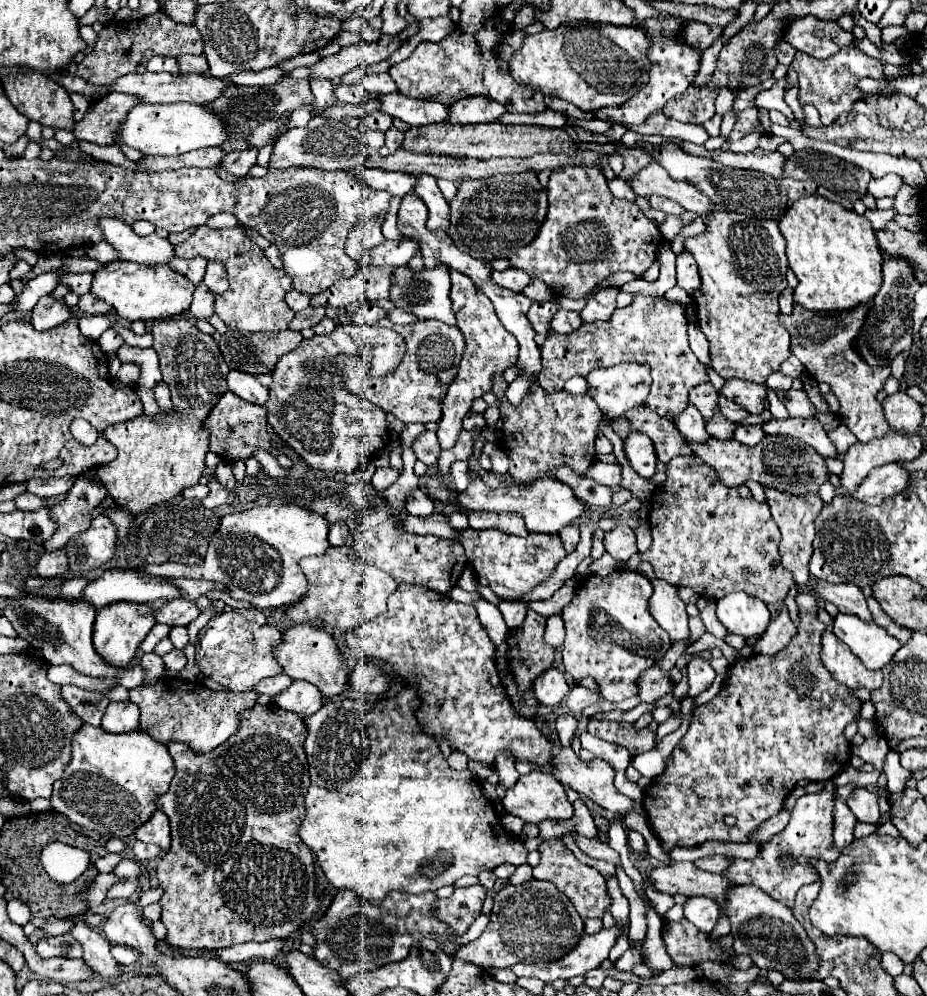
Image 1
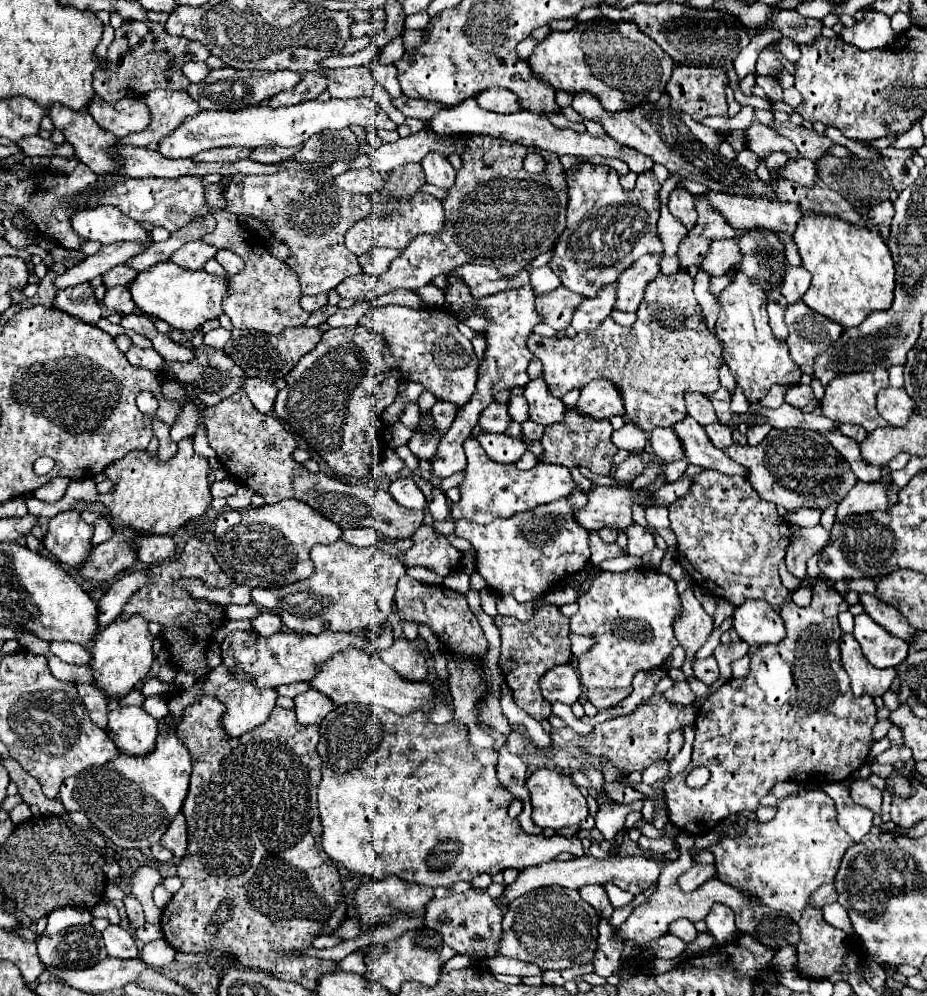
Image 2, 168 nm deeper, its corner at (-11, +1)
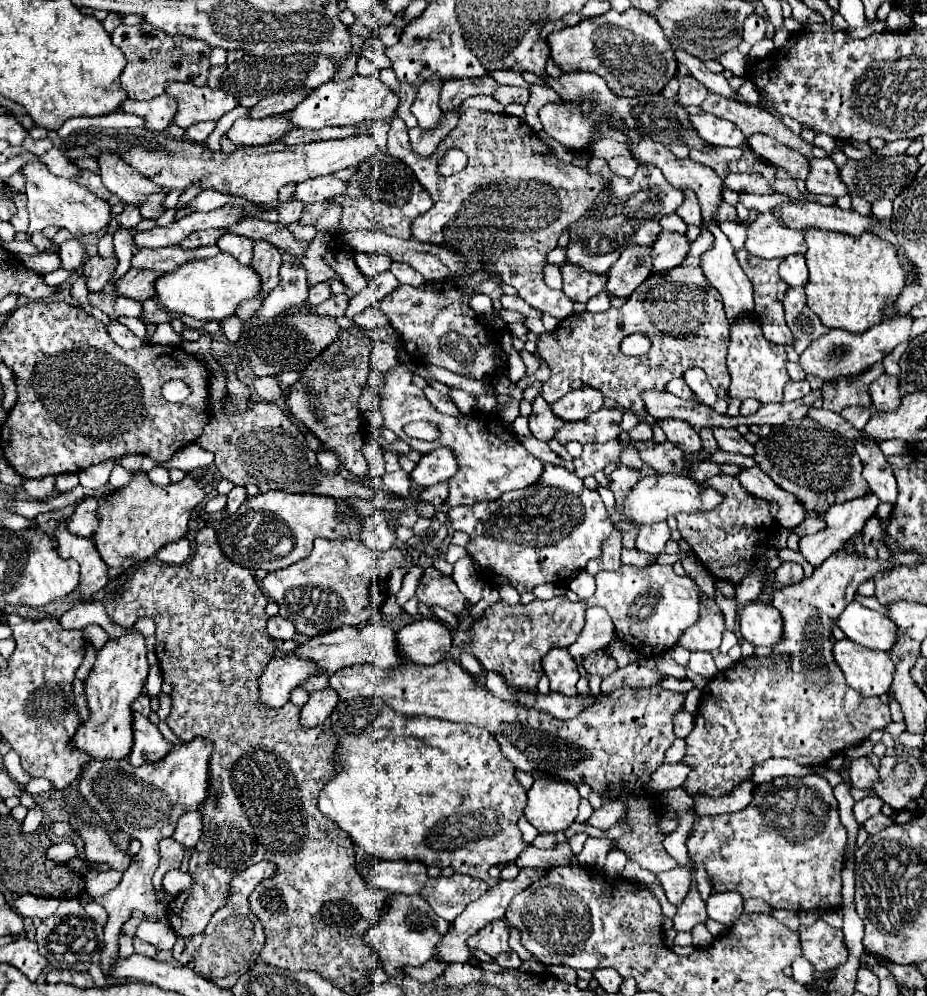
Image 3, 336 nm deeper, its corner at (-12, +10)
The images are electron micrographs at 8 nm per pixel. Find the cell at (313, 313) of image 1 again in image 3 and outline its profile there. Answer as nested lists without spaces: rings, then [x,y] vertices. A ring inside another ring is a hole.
[[[336,294],[336,296],[330,296],[328,300],[324,300],[322,304],[318,304],[314,308],[316,314],[322,314],[322,316],[344,316],[344,310],[346,310],[346,304],[348,304],[350,296],[348,294]]]

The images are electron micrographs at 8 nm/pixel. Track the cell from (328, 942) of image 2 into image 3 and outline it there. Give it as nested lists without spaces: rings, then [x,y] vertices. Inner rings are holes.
[[[394,894],[394,902],[388,910],[386,916],[378,920],[378,924],[370,926],[364,932],[364,942],[370,944],[380,958],[380,964],[384,972],[388,974],[390,980],[398,980],[404,974],[406,966],[422,966],[428,962],[434,954],[442,938],[448,934],[450,922],[440,918],[422,896],[404,896],[404,894]]]

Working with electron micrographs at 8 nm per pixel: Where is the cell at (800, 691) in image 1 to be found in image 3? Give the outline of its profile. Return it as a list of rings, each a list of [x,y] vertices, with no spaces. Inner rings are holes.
[[[838,550],[838,554],[830,556],[828,560],[824,560],[824,564],[814,568],[810,578],[778,588],[774,592],[772,606],[778,608],[784,618],[784,636],[772,648],[772,656],[766,658],[766,672],[750,672],[750,658],[746,658],[732,668],[718,672],[702,688],[700,706],[694,714],[694,730],[686,738],[686,756],[682,760],[692,768],[686,782],[682,784],[688,796],[696,798],[702,794],[710,798],[724,798],[738,784],[752,778],[752,770],[756,768],[756,764],[776,756],[790,758],[802,766],[822,766],[830,762],[830,758],[834,758],[838,752],[864,742],[874,730],[886,728],[886,724],[890,722],[888,704],[882,704],[880,698],[864,698],[848,688],[844,674],[832,654],[832,646],[836,644],[832,628],[842,608],[854,600],[858,586],[892,566],[892,560],[880,562],[878,558],[870,560]]]

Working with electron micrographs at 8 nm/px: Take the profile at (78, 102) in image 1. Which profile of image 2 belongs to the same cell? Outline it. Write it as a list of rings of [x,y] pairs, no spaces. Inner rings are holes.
[[[95,97],[87,111],[93,115],[97,125],[101,125],[105,131],[111,131],[117,139],[123,139],[129,133],[145,131],[149,127],[149,107],[145,107],[145,101],[141,99],[125,97],[111,105],[101,97]]]

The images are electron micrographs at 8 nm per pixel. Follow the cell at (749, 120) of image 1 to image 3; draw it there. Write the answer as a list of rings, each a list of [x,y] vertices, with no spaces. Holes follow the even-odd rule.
[[[754,134],[748,138],[748,146],[762,156],[764,160],[772,162],[774,166],[784,168],[792,178],[804,180],[808,174],[808,158],[802,156],[798,150],[792,150],[766,134]]]

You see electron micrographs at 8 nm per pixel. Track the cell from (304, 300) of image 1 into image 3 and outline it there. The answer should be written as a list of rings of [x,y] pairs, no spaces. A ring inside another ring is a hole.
[[[320,282],[320,284],[314,284],[310,288],[310,294],[308,294],[308,304],[310,306],[318,306],[320,302],[324,302],[328,296],[330,296],[330,284],[328,282]]]

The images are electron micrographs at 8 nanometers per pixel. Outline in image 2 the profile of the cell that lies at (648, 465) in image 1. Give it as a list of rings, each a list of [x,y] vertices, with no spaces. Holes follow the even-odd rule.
[[[653,429],[649,443],[663,463],[673,463],[685,457],[685,453],[681,453],[681,441],[677,441],[677,435],[671,429]]]

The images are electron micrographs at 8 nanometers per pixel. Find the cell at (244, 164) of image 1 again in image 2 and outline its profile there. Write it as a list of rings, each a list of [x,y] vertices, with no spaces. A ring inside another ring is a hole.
[[[261,147],[261,149],[253,149],[249,159],[259,163],[279,163],[291,159],[297,151],[301,151],[301,147]]]

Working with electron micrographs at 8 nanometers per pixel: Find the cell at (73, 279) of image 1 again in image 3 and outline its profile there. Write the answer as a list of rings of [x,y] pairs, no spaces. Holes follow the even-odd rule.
[[[168,246],[168,248],[142,248],[136,250],[130,264],[132,268],[146,268],[146,270],[154,270],[154,272],[170,272],[174,268],[178,268],[180,264],[184,264],[186,260],[194,260],[194,258],[212,258],[216,256],[220,250],[218,246],[206,246],[206,248],[198,248],[198,250],[182,250],[180,246]]]

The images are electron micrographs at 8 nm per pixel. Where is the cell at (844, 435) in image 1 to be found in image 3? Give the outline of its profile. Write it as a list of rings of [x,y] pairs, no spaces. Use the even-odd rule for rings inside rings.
[[[844,408],[842,410],[842,418],[848,420],[856,430],[862,430],[866,426],[866,422],[870,420],[870,410],[866,408]]]

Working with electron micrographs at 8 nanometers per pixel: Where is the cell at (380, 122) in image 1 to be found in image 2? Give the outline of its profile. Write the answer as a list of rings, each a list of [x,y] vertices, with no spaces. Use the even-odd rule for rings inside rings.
[[[371,97],[359,99],[329,99],[329,101],[305,101],[291,107],[249,107],[241,111],[201,111],[185,119],[173,135],[159,143],[159,151],[169,159],[185,159],[193,157],[201,151],[215,147],[263,147],[263,145],[281,145],[281,147],[297,147],[305,143],[311,135],[345,129],[351,125],[361,125],[367,131],[379,129],[397,129],[397,125],[379,109],[379,105]]]

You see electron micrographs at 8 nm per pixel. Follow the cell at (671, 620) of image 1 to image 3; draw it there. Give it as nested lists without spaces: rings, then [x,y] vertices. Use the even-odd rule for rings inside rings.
[[[700,594],[700,618],[698,624],[686,628],[680,636],[678,644],[688,648],[690,652],[712,652],[720,646],[722,632],[724,632],[724,614],[720,612],[718,604],[710,600],[706,594]]]

